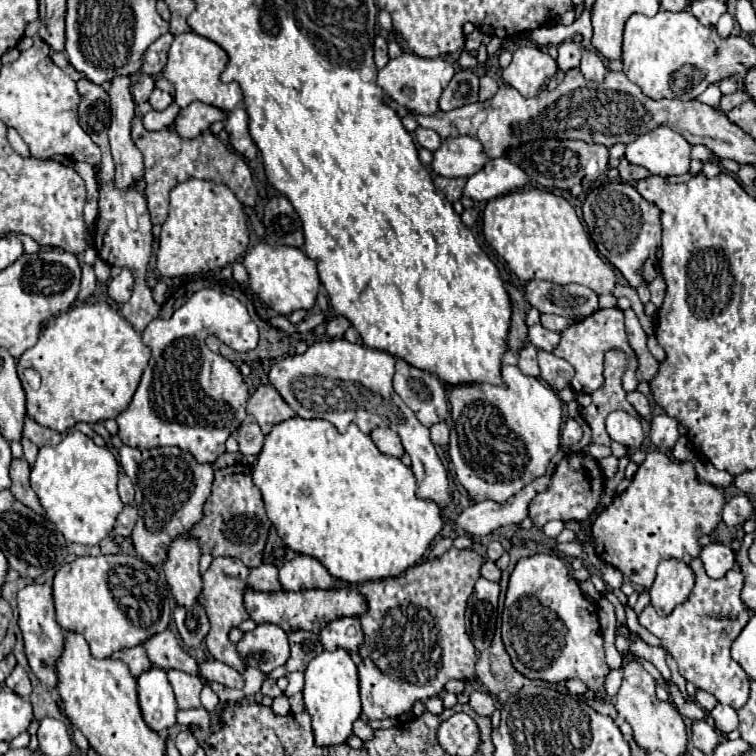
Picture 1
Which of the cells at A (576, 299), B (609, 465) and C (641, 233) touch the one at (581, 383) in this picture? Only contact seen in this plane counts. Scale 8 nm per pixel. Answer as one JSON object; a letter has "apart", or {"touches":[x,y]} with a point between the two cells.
{"A":{"touches":[592,312]},"B":"apart","C":"apart"}

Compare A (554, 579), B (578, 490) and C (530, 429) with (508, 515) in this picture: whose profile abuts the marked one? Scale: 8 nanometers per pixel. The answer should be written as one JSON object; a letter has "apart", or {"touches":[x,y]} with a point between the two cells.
{"A":"apart","B":{"touches":[538,494]},"C":{"touches":[511,495]}}

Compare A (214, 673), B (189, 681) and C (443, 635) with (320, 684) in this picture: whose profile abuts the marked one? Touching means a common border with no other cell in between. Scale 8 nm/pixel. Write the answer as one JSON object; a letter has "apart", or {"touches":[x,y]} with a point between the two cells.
{"A":"apart","B":"apart","C":{"touches":[359,689]}}

